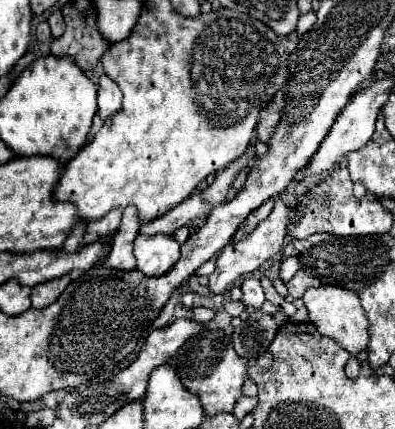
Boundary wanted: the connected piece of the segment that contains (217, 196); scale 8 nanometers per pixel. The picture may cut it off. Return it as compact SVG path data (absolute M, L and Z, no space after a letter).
M250 147L242 157L238 157L236 161L232 161L226 169L222 169L222 171L216 175L216 181L202 191L202 201L206 201L206 203L212 205L212 207L224 203L224 201L226 201L226 195L228 195L228 191L230 191L230 187L232 187L232 181L234 181L234 177L238 175L238 171L240 171L242 167L246 167L246 165L252 167L252 165L254 165L254 159L256 159L256 153L254 153L254 147Z

